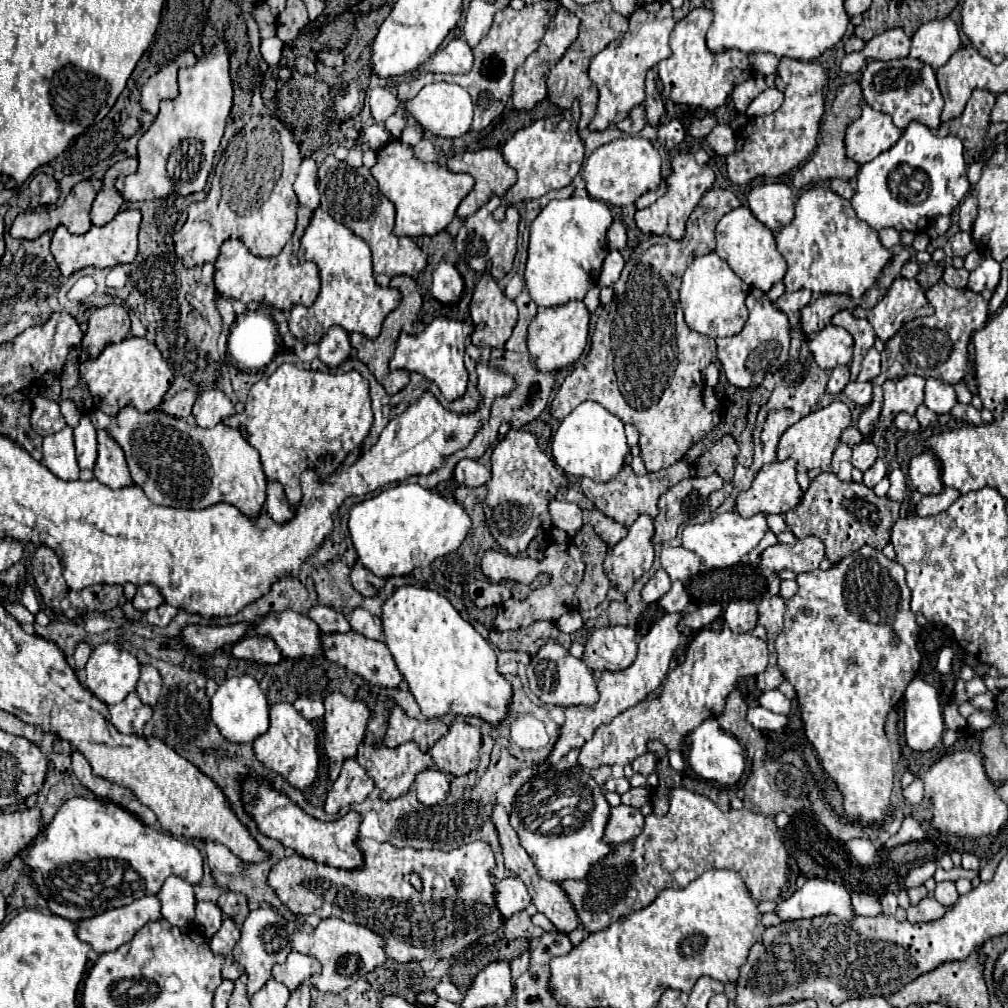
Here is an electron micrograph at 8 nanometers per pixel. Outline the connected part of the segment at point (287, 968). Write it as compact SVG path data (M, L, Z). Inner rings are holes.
M292 951L284 963L276 963L272 967L272 977L284 983L290 991L294 991L302 981L310 979L320 971L320 961L312 955Z

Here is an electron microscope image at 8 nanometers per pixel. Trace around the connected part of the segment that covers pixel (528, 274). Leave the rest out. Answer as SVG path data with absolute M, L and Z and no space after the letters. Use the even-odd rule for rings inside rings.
M576 189L567 199L550 201L530 225L530 247L524 281L538 307L562 305L570 299L584 299L597 283L608 253L606 231L612 223L604 201L590 197L586 189Z

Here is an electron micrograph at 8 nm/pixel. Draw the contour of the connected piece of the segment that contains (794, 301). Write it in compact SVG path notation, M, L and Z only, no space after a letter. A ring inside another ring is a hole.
M806 289L796 291L796 293L784 293L784 295L776 301L776 305L778 305L778 309L784 311L788 317L794 317L794 319L796 319L798 313L810 303L810 297L812 297L812 293L806 291Z

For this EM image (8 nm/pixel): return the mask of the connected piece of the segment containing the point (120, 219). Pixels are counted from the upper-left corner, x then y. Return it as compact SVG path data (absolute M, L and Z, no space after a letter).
M138 209L120 211L108 225L92 227L84 235L72 235L64 225L60 225L52 235L52 255L64 277L70 277L74 271L84 267L116 267L118 263L132 263L138 255L138 229L142 213Z

